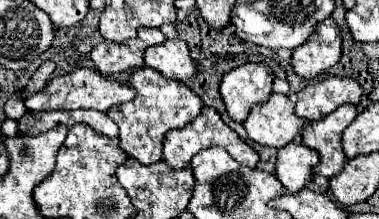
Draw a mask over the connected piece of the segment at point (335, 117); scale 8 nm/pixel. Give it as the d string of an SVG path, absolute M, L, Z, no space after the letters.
M340 105L330 115L310 121L304 127L302 143L312 147L320 155L318 167L314 167L316 175L334 177L346 163L346 155L342 151L342 131L356 119L356 105Z

